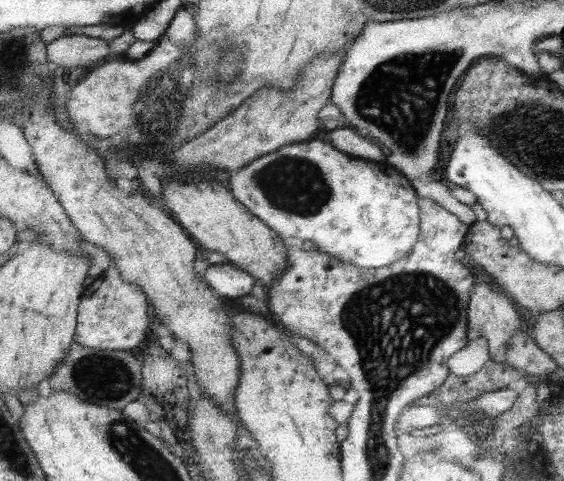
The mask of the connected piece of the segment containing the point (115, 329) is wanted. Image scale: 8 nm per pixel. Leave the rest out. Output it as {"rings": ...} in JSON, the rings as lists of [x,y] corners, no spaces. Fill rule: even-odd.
{"rings":[[[111,258],[105,271],[88,280],[81,300],[78,301],[76,334],[73,340],[79,345],[100,350],[129,351],[142,342],[148,326],[148,302],[140,287],[120,280],[118,269]]]}

